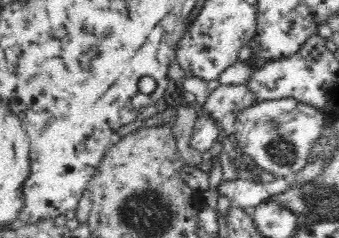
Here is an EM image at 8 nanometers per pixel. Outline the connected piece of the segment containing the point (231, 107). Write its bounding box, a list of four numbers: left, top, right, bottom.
[201,84,256,138]

